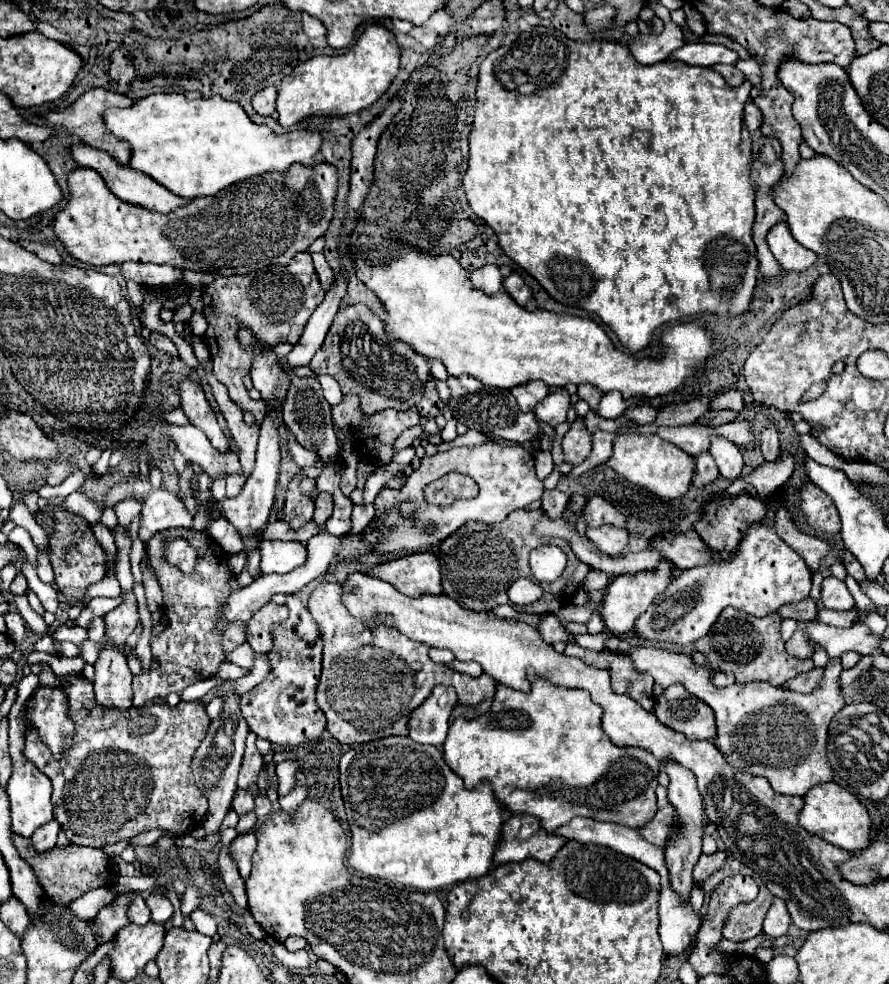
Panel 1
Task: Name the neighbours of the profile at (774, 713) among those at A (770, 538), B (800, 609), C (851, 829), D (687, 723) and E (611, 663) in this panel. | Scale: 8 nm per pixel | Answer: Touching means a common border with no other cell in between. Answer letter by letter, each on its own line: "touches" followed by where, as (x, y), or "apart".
A: touches (661, 645)
B: apart
C: touches (815, 784)
D: touches (699, 699)
E: touches (638, 669)

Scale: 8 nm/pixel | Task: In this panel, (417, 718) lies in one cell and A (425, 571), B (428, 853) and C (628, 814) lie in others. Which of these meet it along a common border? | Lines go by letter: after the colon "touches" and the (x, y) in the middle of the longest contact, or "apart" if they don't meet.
A: apart
B: touches (423, 743)
C: touches (447, 733)

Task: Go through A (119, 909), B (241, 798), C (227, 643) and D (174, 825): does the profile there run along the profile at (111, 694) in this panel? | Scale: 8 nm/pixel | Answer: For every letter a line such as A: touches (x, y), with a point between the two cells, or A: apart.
A: apart
B: apart
C: touches (132, 692)
D: touches (106, 707)

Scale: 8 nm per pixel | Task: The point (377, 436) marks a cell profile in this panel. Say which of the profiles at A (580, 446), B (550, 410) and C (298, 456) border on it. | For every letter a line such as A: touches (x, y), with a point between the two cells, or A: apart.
A: apart
B: apart
C: apart

